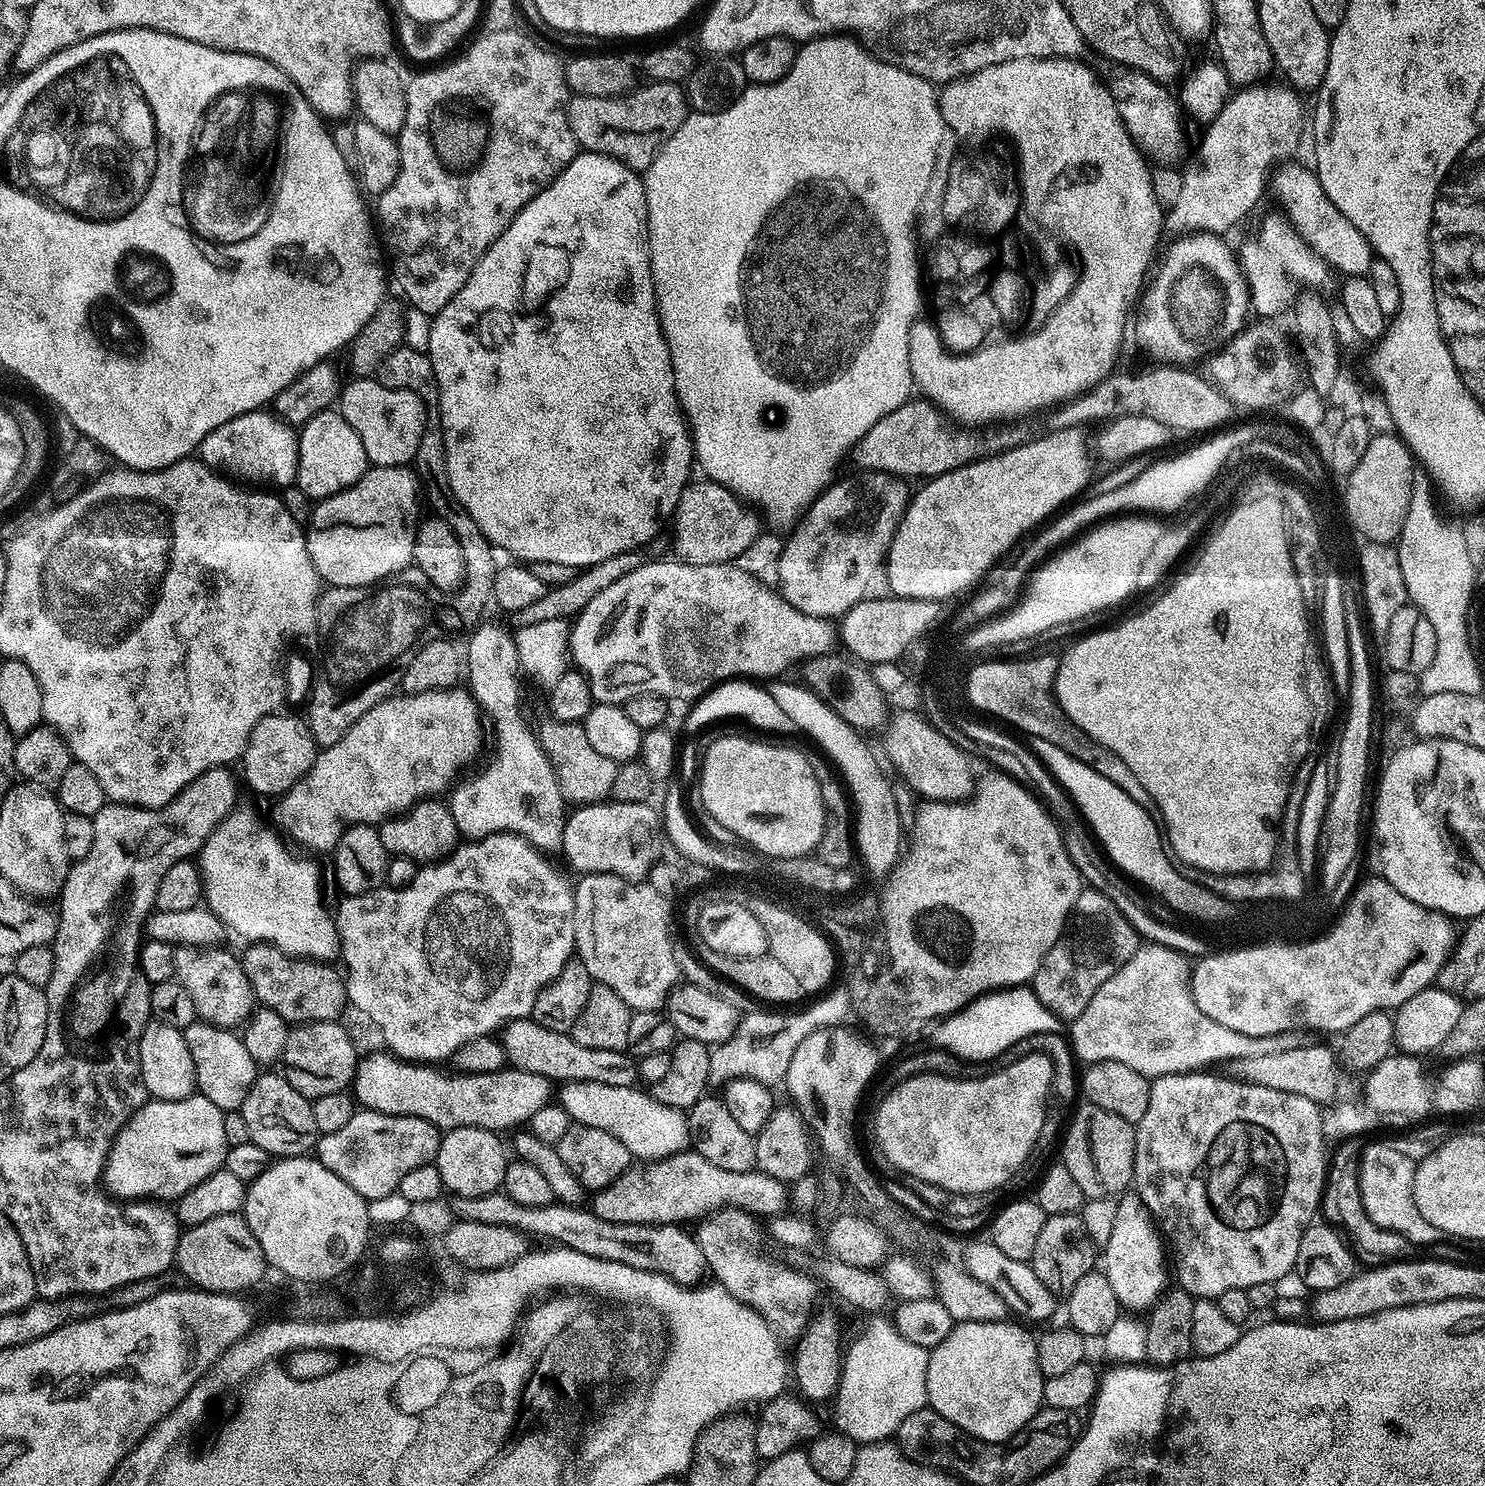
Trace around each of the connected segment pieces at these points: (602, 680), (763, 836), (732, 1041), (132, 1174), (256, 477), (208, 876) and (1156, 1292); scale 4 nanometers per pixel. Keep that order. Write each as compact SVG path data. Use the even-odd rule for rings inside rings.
M653 558L647 564L630 570L630 574L618 578L614 586L606 586L606 590L602 590L602 594L598 594L598 598L591 600L580 615L575 617L571 625L570 656L575 667L587 676L595 703L623 705L624 701L634 698L634 694L658 694L665 700L684 698L692 702L712 688L714 682L729 681L733 678L758 678L756 676L783 677L788 664L798 663L799 665L801 662L811 660L813 656L829 655L835 649L832 647L837 647L837 644L838 632L831 619L811 616L790 606L790 602L786 602L775 587L768 587L758 577L744 573L736 568L735 563L685 564L675 558L669 558L669 560Z
M720 736L704 752L700 800L725 828L777 861L815 853L824 829L822 794L808 756L796 748L763 744L744 736Z
M831 992L813 999L816 1001L805 1012L764 1010L768 1012L741 1015L740 1024L734 1034L710 1051L709 1085L725 1086L738 1079L752 1079L771 1090L776 1088L775 1084L783 1085L790 1062L794 1058L794 1050L802 1046L802 1038L819 1028L830 1028L845 1023L844 1019L848 1016L848 996L844 992Z
M193 1094L181 1100L149 1099L132 1117L124 1123L120 1133L112 1142L108 1158L104 1161L102 1184L113 1197L124 1202L140 1202L151 1198L156 1202L175 1202L186 1190L198 1186L202 1178L210 1178L219 1168L224 1167L224 1159L229 1147L226 1129L222 1126L224 1111L210 1098Z
M261 410L230 418L230 422L222 422L218 430L210 430L200 444L198 456L206 466L229 477L241 476L244 480L253 480L256 486L277 484L277 489L283 490L295 485L299 445L300 437L293 425L271 411Z
M239 810L229 812L217 825L198 853L206 907L222 918L229 933L237 932L244 942L271 942L287 956L335 961L340 935L320 893L320 868L304 856L295 856L273 828L263 828L254 813Z
M1124 1194L1116 1200L1114 1226L1110 1226L1110 1242L1102 1246L1102 1270L1110 1278L1110 1287L1121 1309L1151 1309L1165 1291L1164 1283L1170 1280L1170 1272L1164 1269L1166 1244L1156 1227L1152 1213L1135 1194Z

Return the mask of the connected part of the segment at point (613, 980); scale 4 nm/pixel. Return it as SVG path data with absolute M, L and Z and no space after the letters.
M590 872L575 881L574 938L575 955L586 966L593 981L605 984L611 995L626 1002L637 1012L658 1012L668 1003L668 995L681 983L680 967L672 949L674 937L668 927L672 924L672 912L668 909L669 897L654 890L651 882L633 882L610 874Z

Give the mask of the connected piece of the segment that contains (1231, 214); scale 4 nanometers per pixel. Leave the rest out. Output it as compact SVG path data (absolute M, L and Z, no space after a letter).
M1244 86L1239 89L1240 92L1233 95L1231 98L1223 101L1220 106L1220 111L1213 115L1210 123L1207 125L1208 133L1200 140L1200 145L1196 148L1196 157L1188 164L1188 169L1184 172L1184 177L1180 180L1180 189L1176 192L1176 201L1172 204L1172 209L1169 207L1166 212L1166 224L1169 229L1173 228L1173 233L1176 234L1191 234L1197 231L1211 232L1213 234L1224 234L1227 228L1232 228L1256 203L1260 200L1260 194L1265 192L1268 173L1277 167L1281 162L1287 161L1288 156L1296 148L1296 139L1300 136L1300 100L1291 87L1283 86L1284 88L1264 88L1268 86Z

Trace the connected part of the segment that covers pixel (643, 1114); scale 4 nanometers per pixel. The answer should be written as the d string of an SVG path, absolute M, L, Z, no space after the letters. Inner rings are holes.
M574 1082L564 1084L561 1089L561 1092L560 1089L558 1092L558 1102L572 1115L575 1123L606 1130L606 1134L614 1134L614 1138L618 1138L618 1142L622 1142L622 1146L626 1146L628 1153L637 1161L661 1160L685 1151L689 1147L687 1115L679 1108L662 1106L662 1102L658 1102L651 1094L639 1087L602 1086L602 1082Z

